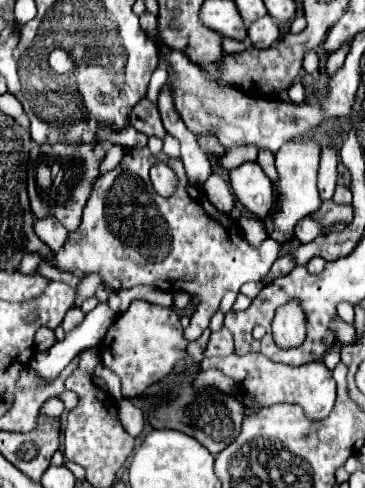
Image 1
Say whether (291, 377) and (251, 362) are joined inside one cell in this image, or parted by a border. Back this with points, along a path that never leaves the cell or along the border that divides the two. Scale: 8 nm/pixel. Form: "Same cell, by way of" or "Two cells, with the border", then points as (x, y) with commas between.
Same cell, by way of (271, 368)

